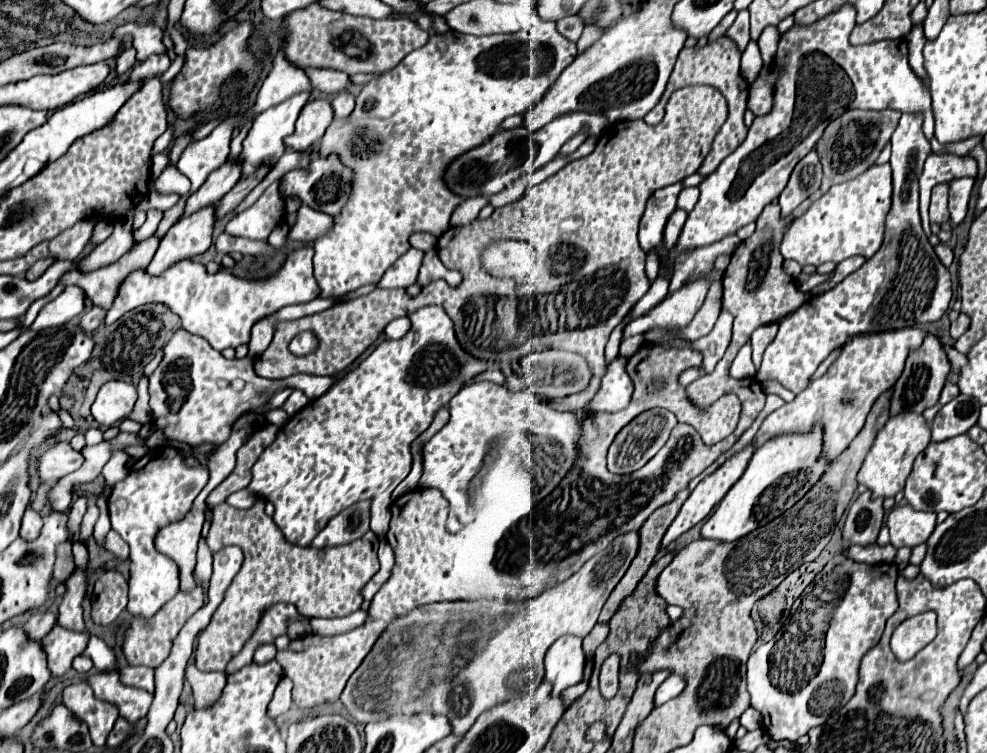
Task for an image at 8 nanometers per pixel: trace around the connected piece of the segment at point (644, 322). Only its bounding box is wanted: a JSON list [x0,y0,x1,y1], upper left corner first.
[622,269,722,339]

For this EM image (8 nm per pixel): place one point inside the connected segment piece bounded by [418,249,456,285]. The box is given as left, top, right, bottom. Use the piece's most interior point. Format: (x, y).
(432, 268)

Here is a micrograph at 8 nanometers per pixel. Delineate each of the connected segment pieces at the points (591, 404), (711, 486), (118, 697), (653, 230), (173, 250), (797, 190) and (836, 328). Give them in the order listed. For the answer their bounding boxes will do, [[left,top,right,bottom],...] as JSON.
[[586,357,634,413],[660,445,754,549],[86,673,154,721],[638,183,682,257],[146,207,214,275],[778,151,822,219],[756,113,950,393]]

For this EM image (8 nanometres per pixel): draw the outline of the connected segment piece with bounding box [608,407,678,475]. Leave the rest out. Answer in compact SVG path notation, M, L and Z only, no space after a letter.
M648 409L644 413L640 413L638 417L634 417L612 441L610 449L608 449L608 469L616 475L624 475L624 473L632 473L636 469L640 469L642 465L646 465L668 441L670 431L674 429L674 425L678 423L676 415L672 415L672 411L668 409Z

